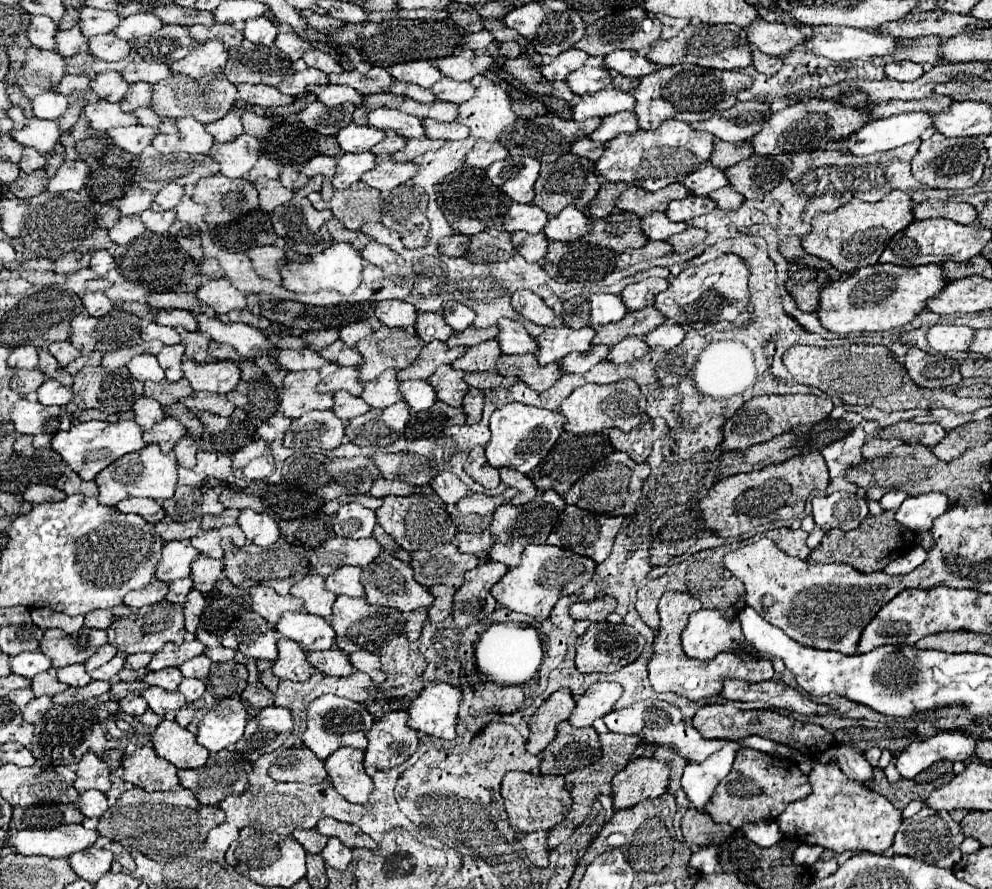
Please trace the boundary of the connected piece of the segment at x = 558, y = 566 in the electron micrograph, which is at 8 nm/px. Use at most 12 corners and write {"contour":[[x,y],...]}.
{"contour":[[530,544],[492,586],[514,612],[542,622],[558,598],[592,580],[596,562]]}

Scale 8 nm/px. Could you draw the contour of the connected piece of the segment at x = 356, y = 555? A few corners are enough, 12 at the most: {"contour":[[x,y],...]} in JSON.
{"contour":[[332,538],[308,554],[322,576],[338,566],[368,566],[378,540]]}

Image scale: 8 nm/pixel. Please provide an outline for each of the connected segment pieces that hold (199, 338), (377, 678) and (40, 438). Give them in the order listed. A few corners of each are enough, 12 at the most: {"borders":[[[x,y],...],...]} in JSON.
{"borders":[[[176,328],[194,362],[208,360],[208,336]],[[366,650],[350,654],[350,662],[376,684],[386,680],[380,654]],[[20,400],[12,408],[16,432],[46,448],[72,418],[60,406]]]}

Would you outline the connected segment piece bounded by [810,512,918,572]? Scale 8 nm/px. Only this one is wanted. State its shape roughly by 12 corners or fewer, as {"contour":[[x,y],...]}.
{"contour":[[894,512],[854,530],[826,532],[812,562],[878,572],[908,552],[918,534]]}

